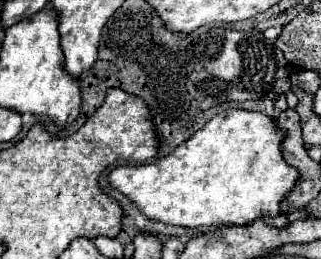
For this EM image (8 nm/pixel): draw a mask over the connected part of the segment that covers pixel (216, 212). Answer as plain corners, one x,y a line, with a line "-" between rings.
228,109
218,113
216,117
212,117
204,129
196,131
188,141
184,141
184,145
178,145
170,155
162,157
156,163
148,163
148,165
118,165
110,175
108,175
108,183
110,187
114,187
116,191
124,193
138,209
144,217
152,219
152,221
160,221
160,223
168,223
168,225
180,225
180,227
210,227
210,225
248,225
258,217
276,217
280,213
280,201
292,191
296,179
298,179
298,171
292,169
290,165
286,165
282,153
280,153
280,143
282,143
282,131
276,127
276,121
270,119
264,113
256,113
256,111
244,111
244,109

